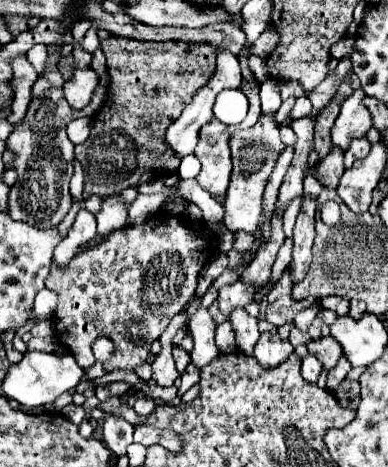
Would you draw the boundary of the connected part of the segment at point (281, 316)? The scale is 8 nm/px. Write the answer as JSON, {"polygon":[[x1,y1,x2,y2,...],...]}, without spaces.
{"polygon":[[283,295,283,297,279,297,277,301,273,301,273,303,265,309,265,321,271,323,271,325,275,325,275,327,281,327,281,325,293,321,295,315,297,315,297,311,307,309,307,307,311,307,313,303,315,303,313,297,305,297,305,299,297,301,297,299,293,299,291,295]]}

